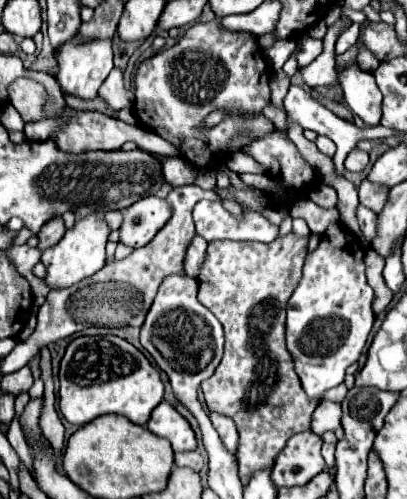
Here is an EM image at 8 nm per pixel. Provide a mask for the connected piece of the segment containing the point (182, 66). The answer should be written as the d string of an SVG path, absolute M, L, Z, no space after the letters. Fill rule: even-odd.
M218 20L194 24L172 48L144 60L136 74L134 112L138 122L172 142L196 168L214 168L214 160L224 160L226 146L236 134L274 132L274 124L262 114L268 102L270 88L262 48L248 32L220 32ZM218 108L230 110L232 116L214 128L202 128L204 118Z

